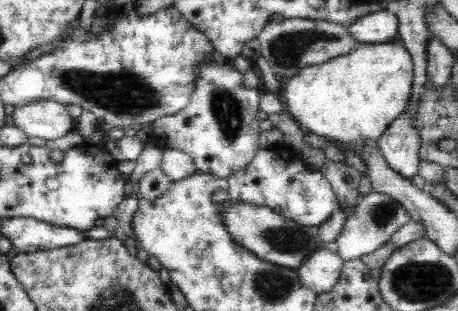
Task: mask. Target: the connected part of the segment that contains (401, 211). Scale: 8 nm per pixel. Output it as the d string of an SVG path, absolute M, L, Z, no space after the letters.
M373 191L357 201L355 210L345 219L343 230L337 235L338 255L344 261L361 260L390 243L391 235L411 220L404 206L384 193Z

